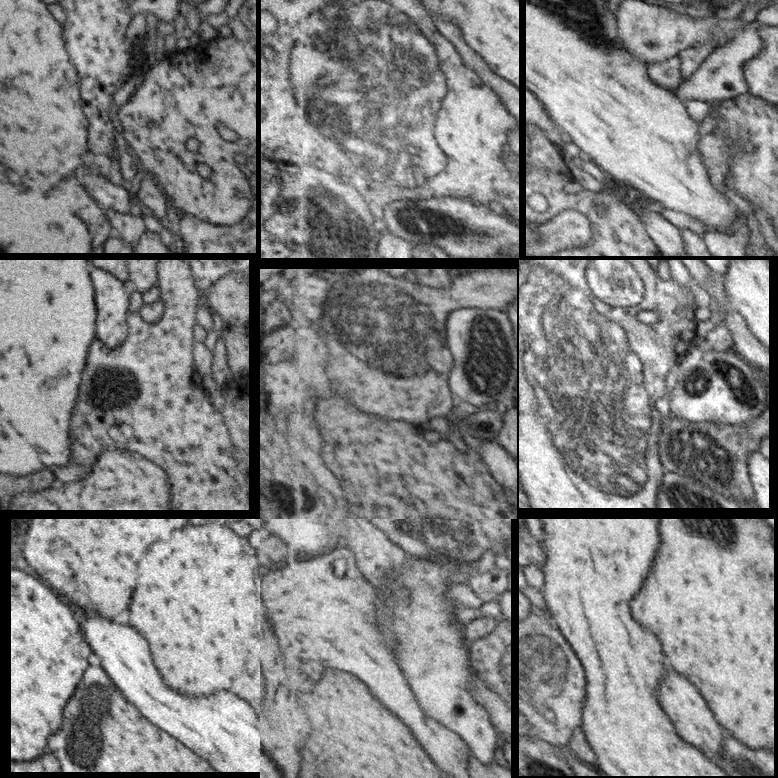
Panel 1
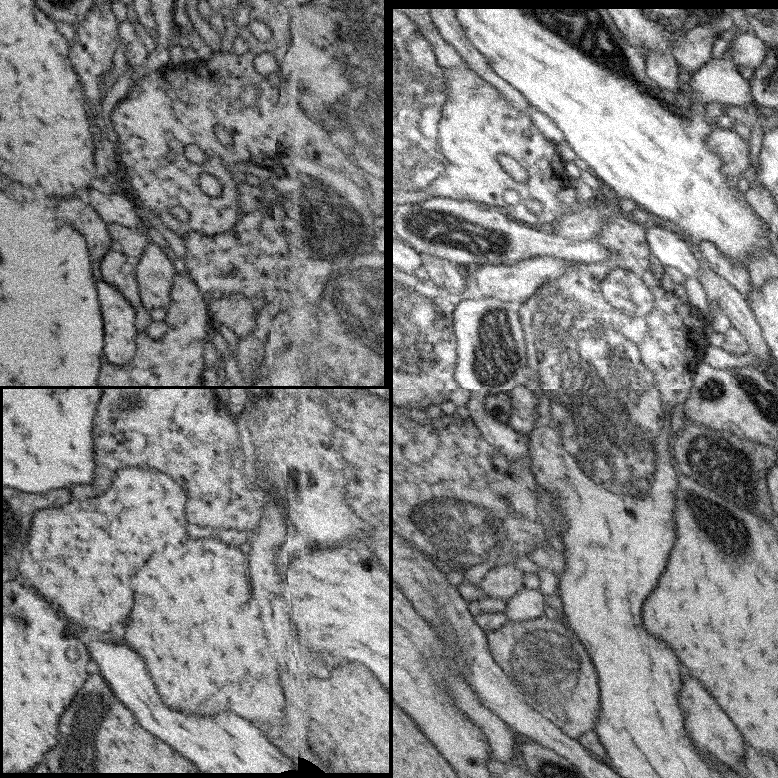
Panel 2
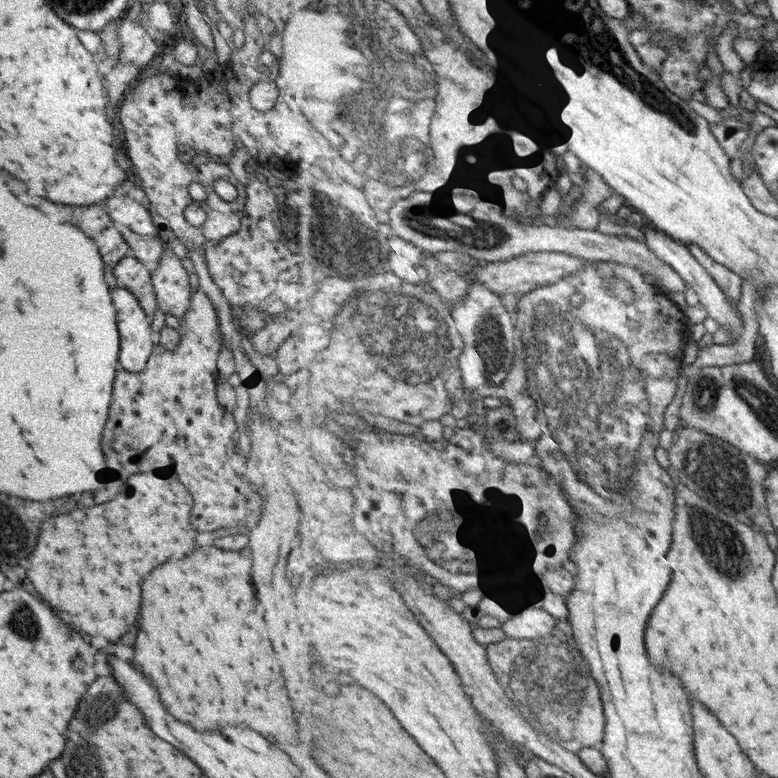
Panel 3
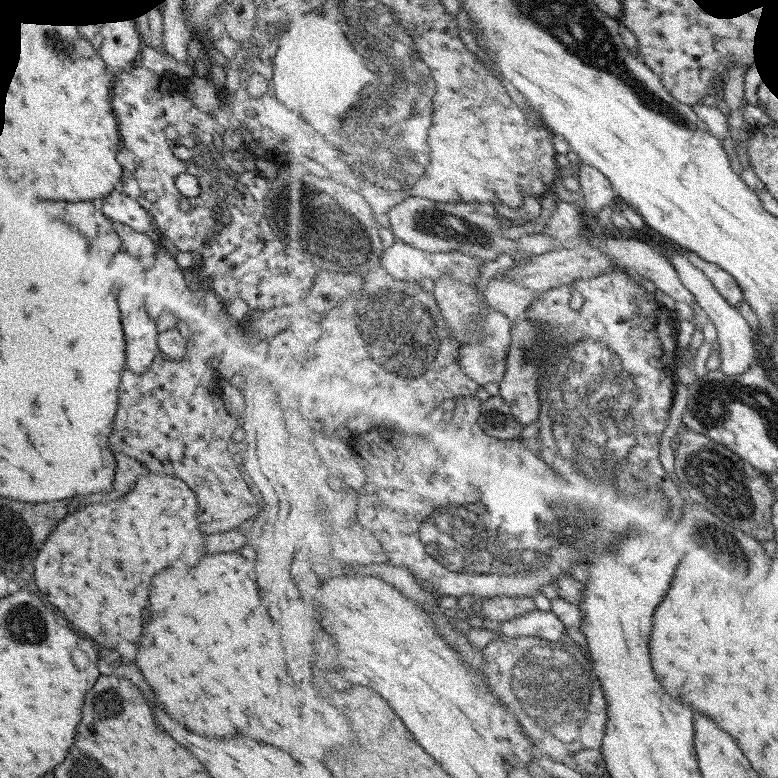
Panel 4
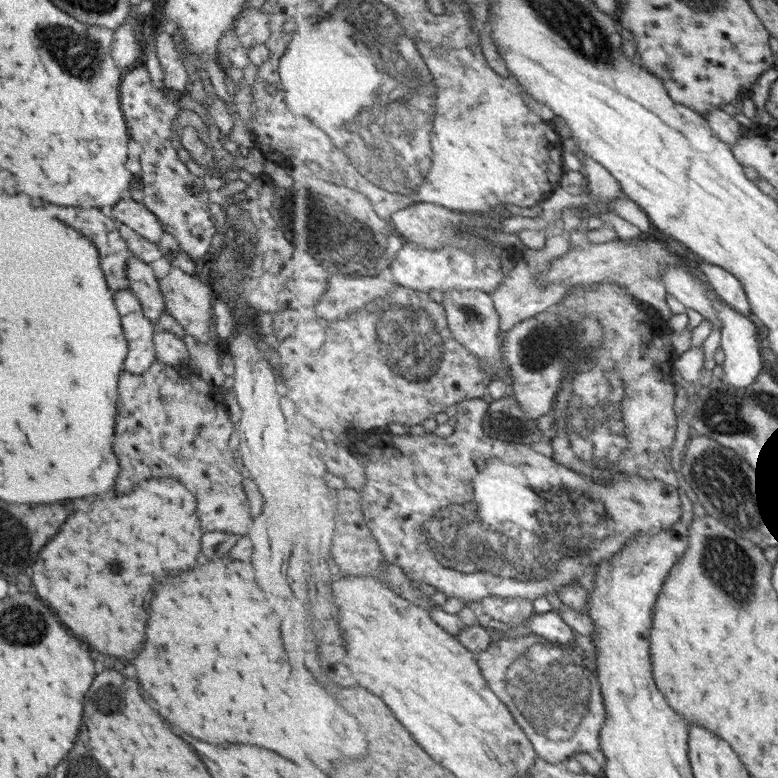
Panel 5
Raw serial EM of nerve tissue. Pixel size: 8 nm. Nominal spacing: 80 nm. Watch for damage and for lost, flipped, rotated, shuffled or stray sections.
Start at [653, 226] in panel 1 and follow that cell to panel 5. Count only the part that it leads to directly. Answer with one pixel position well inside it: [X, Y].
[743, 361]

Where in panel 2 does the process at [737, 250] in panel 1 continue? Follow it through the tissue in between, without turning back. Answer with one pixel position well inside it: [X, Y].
[737, 275]

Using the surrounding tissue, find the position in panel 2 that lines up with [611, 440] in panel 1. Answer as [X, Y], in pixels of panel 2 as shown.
[625, 443]

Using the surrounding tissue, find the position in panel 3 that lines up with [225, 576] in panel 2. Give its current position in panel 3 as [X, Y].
[227, 579]

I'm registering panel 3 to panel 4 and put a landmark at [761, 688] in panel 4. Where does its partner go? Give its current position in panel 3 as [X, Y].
[760, 690]

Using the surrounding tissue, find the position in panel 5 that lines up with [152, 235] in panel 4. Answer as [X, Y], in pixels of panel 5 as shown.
[158, 238]

